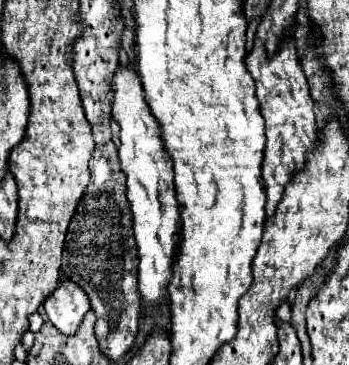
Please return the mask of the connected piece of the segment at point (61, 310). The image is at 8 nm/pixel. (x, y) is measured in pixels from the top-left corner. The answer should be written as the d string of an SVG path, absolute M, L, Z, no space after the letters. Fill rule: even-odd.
M62 281L44 303L48 319L62 335L74 335L90 309L88 295L72 281Z

